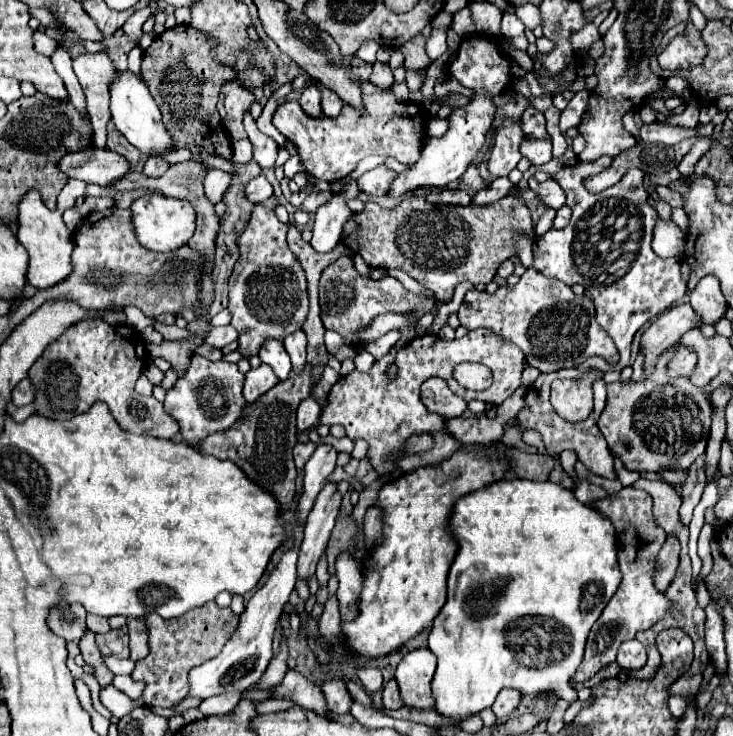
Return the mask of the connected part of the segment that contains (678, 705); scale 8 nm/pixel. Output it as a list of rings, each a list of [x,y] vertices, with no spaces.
[[[671,695],[671,699],[669,699],[669,709],[671,709],[671,713],[673,713],[675,717],[683,717],[685,711],[687,711],[687,707],[689,707],[689,703],[691,703],[689,697]]]

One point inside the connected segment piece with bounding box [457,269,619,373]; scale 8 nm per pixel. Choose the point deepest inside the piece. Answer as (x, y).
(555, 329)

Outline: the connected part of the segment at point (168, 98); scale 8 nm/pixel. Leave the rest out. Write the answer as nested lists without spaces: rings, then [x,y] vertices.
[[[175,25],[161,33],[143,53],[141,71],[155,103],[161,109],[167,129],[175,135],[175,149],[189,147],[193,153],[191,159],[199,159],[207,169],[205,153],[233,163],[231,141],[225,135],[215,109],[221,87],[231,81],[231,71],[227,71],[227,67],[219,67],[211,59],[211,43],[207,43],[207,37],[199,35],[199,31],[193,31],[189,25]]]

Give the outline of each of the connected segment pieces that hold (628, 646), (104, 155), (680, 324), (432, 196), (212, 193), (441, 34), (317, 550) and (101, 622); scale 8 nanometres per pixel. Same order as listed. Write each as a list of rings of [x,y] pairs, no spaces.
[[[623,641],[619,647],[619,655],[617,655],[617,665],[625,671],[635,671],[645,667],[647,663],[647,649],[637,641]]]
[[[97,147],[67,153],[57,161],[57,167],[69,179],[79,179],[95,185],[111,185],[115,179],[121,179],[131,169],[129,161],[119,153]]]
[[[679,301],[649,325],[641,337],[641,353],[645,355],[643,377],[653,373],[659,357],[667,351],[667,347],[673,347],[685,331],[695,327],[695,323],[699,323],[699,317],[695,311],[691,311],[691,305],[687,301]]]
[[[431,189],[425,197],[429,203],[435,203],[435,205],[469,205],[471,203],[471,197],[467,195],[467,191],[461,191],[461,189]]]
[[[209,169],[207,173],[207,179],[205,179],[205,189],[207,189],[207,197],[211,201],[221,201],[225,191],[229,189],[231,185],[231,175],[225,173],[225,171],[219,171],[219,169]]]
[[[433,29],[431,37],[425,43],[425,51],[427,51],[427,57],[431,61],[439,59],[447,51],[447,43],[445,41],[447,41],[447,29]]]
[[[329,481],[323,485],[307,517],[305,535],[297,559],[297,579],[309,581],[309,577],[315,575],[315,567],[327,547],[331,529],[335,527],[339,507],[341,507],[341,495],[337,493],[337,483]]]
[[[91,613],[87,615],[87,627],[89,627],[91,631],[95,631],[95,633],[107,633],[107,631],[111,629],[105,617],[99,617],[99,615],[91,615]]]

